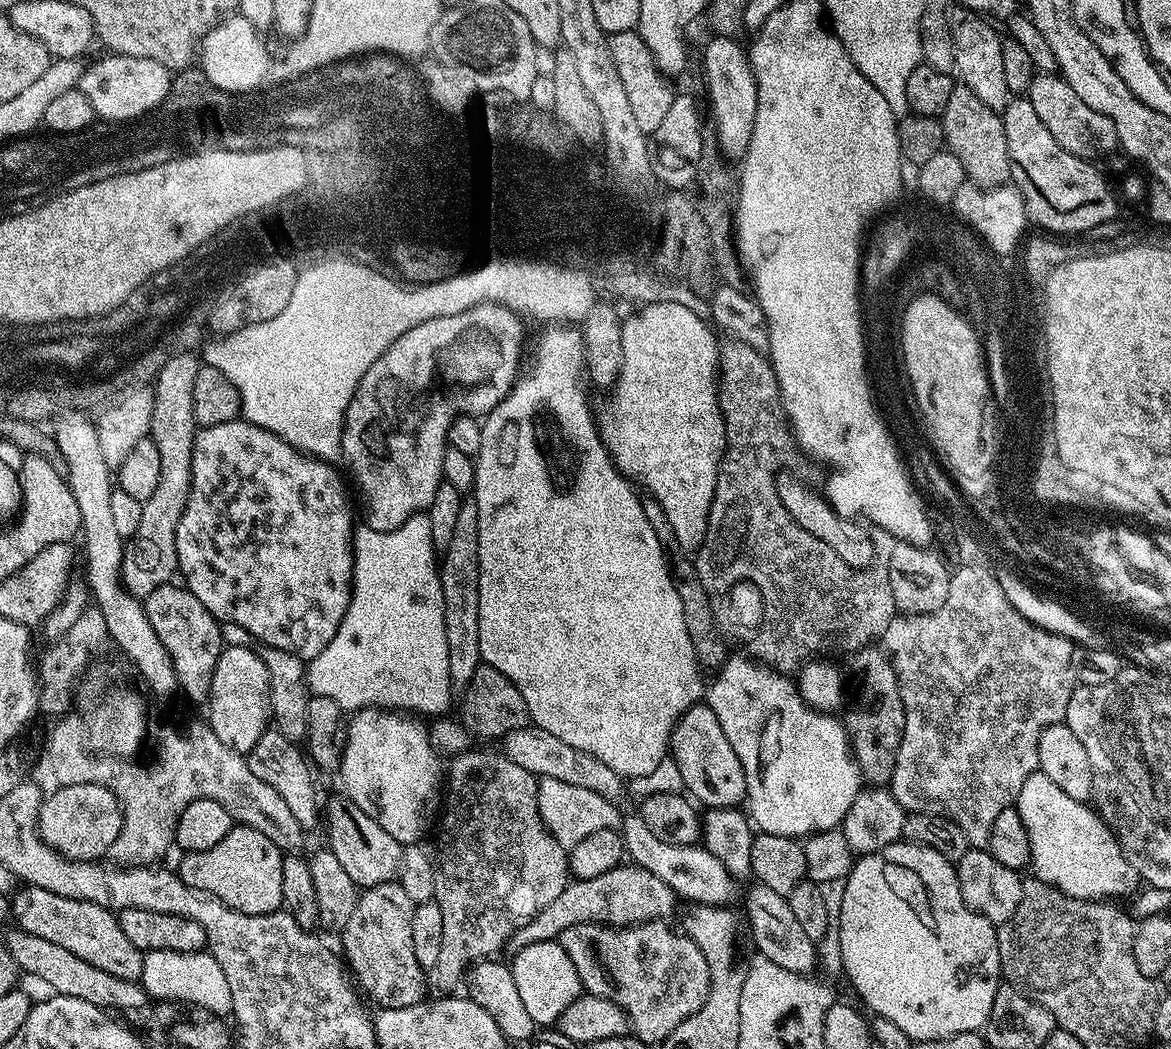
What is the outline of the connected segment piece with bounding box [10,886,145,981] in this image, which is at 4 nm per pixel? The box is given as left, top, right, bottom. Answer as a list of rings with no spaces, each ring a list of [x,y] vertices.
[[[31,886],[21,887],[10,903],[15,927],[23,932],[38,934],[38,938],[46,938],[46,942],[54,942],[54,946],[66,946],[70,954],[78,954],[82,962],[90,962],[90,966],[98,966],[98,970],[106,970],[106,974],[114,974],[114,978],[139,981],[145,953],[126,939],[117,913],[112,909]]]

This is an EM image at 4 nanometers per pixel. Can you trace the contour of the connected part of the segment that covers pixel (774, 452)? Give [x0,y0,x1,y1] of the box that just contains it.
[694,338,898,674]

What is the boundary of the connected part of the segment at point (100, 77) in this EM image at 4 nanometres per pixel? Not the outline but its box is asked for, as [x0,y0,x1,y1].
[79,54,173,121]

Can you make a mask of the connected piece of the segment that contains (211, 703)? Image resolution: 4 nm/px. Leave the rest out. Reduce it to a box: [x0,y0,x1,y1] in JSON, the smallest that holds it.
[206,647,270,754]

